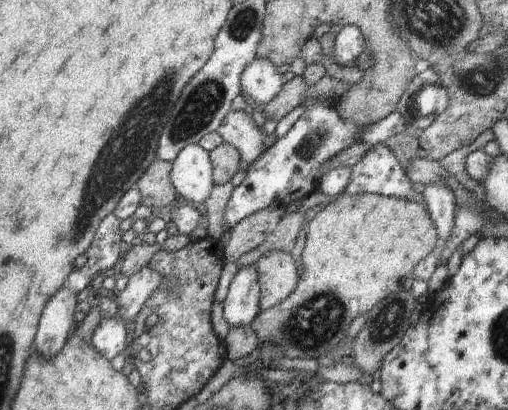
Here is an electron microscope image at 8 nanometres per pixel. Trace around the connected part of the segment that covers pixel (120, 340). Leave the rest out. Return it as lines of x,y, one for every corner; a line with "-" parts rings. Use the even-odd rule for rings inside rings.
118,316
103,317
91,336
92,346
109,361
126,350
125,322

